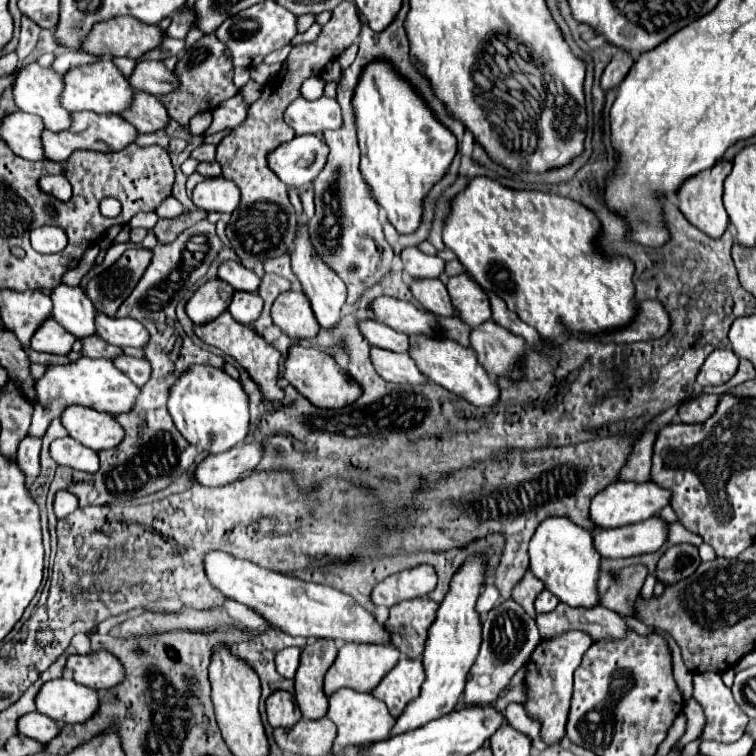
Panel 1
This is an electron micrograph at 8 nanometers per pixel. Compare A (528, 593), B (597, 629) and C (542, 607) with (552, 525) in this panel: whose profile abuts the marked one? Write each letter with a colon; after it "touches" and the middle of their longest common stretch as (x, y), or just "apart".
A: touches (536, 577)
B: touches (579, 607)
C: touches (552, 594)

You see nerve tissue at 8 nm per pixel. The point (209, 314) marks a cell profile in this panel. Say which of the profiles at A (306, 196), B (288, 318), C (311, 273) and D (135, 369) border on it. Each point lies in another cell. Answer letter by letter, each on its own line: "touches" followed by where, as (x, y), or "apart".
A: apart
B: apart
C: apart
D: apart

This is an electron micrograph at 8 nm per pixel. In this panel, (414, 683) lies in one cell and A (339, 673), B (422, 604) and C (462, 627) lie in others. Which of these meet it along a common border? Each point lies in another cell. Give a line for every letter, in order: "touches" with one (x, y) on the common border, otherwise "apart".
A: touches (385, 674)
B: touches (408, 656)
C: touches (419, 692)

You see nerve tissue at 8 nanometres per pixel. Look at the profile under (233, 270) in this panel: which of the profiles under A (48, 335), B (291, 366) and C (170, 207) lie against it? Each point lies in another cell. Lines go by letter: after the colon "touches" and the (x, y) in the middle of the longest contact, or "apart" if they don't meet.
A: apart
B: apart
C: apart

